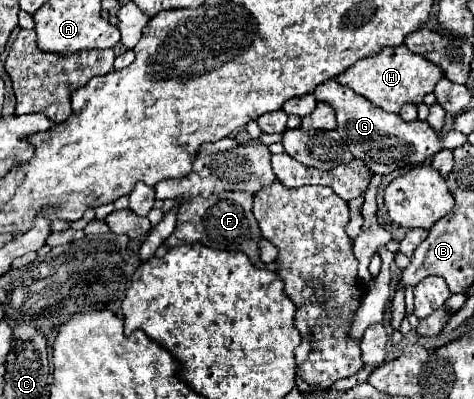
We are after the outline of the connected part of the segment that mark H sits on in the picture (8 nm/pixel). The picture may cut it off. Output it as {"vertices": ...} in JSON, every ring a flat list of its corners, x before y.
{"vertices":[[407,46,397,48,381,48,377,54,367,56,359,62,355,62,351,68,347,68,341,76,337,76,337,82,343,86,349,86,357,94,363,94,373,104,387,112,399,112,403,104,419,104,423,102,423,96,427,92,433,92,435,84,443,78,443,72,433,62,421,58,419,54,413,54]]}

